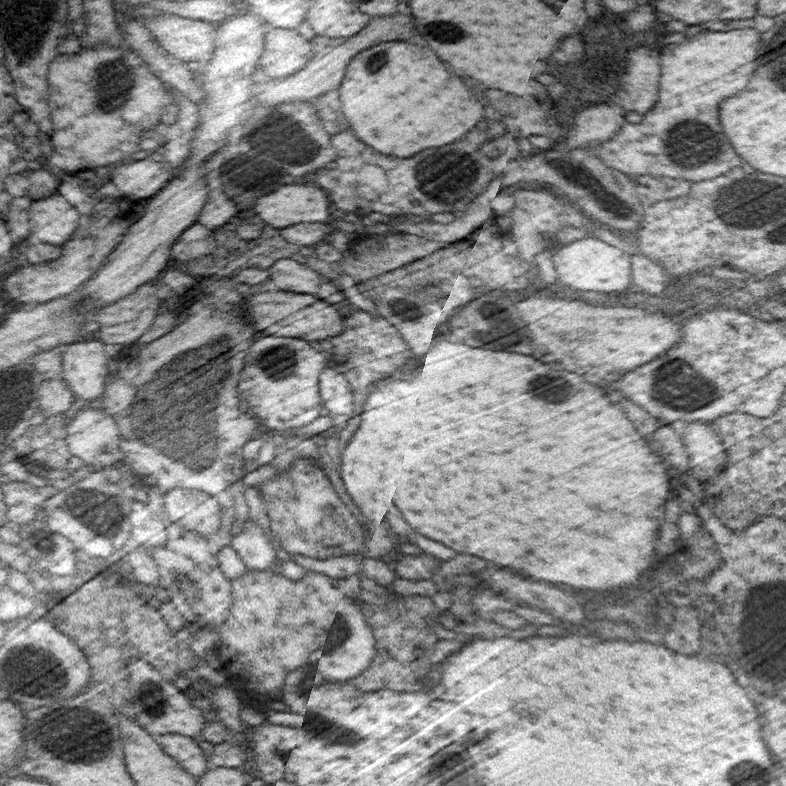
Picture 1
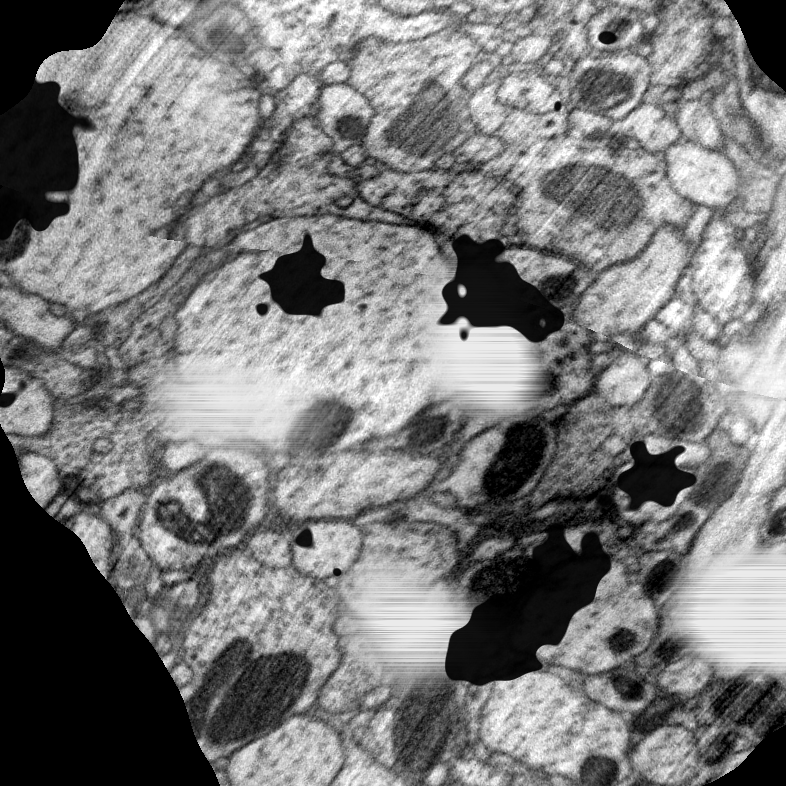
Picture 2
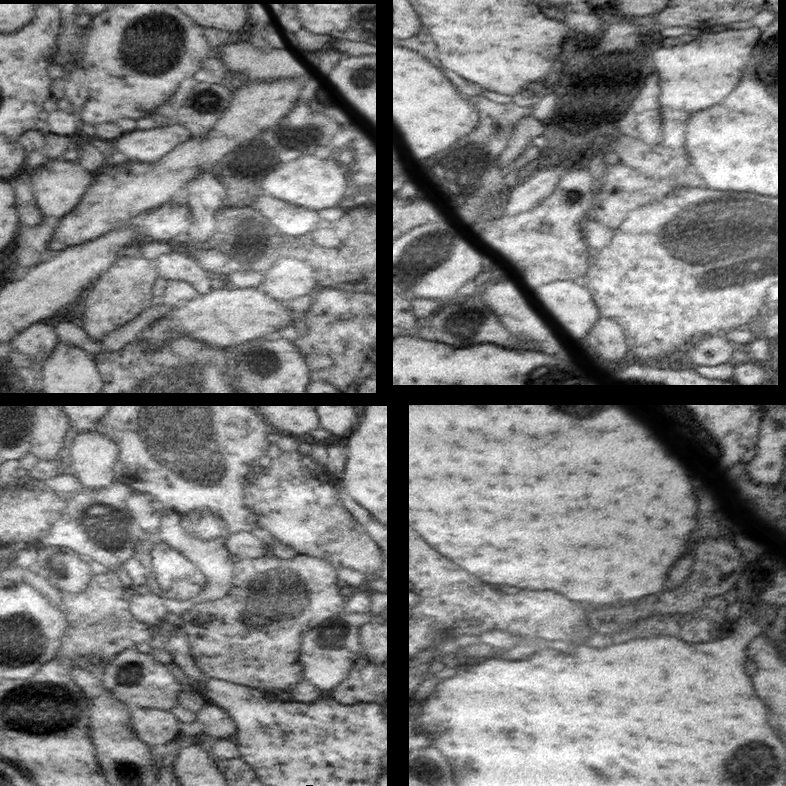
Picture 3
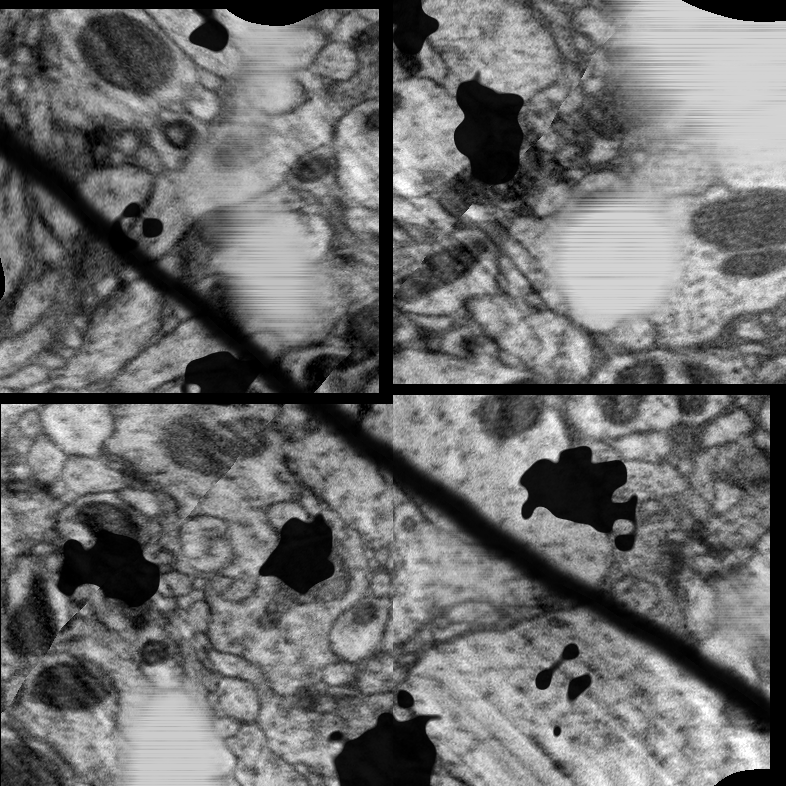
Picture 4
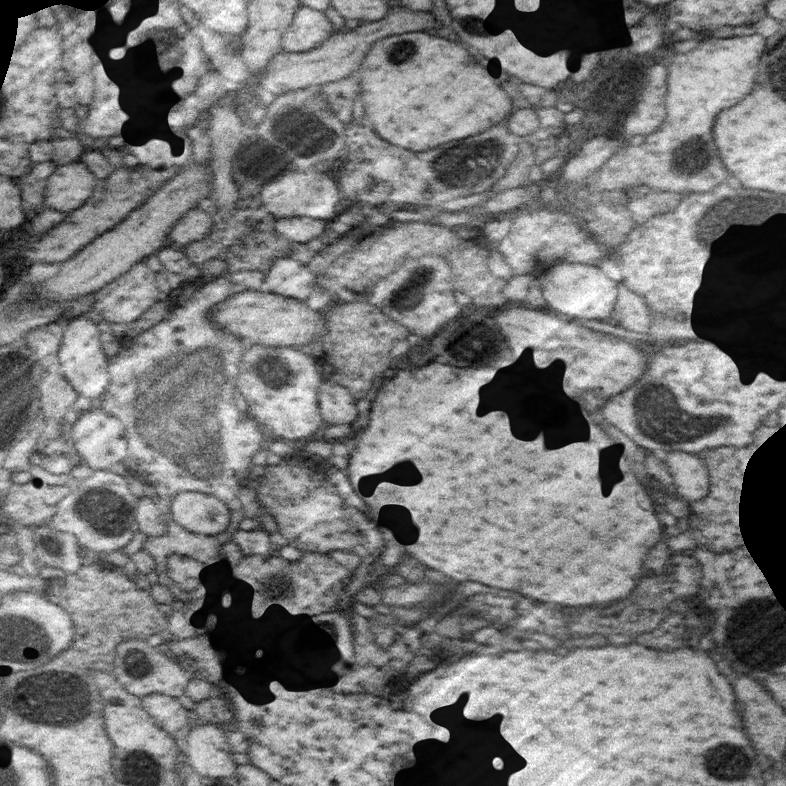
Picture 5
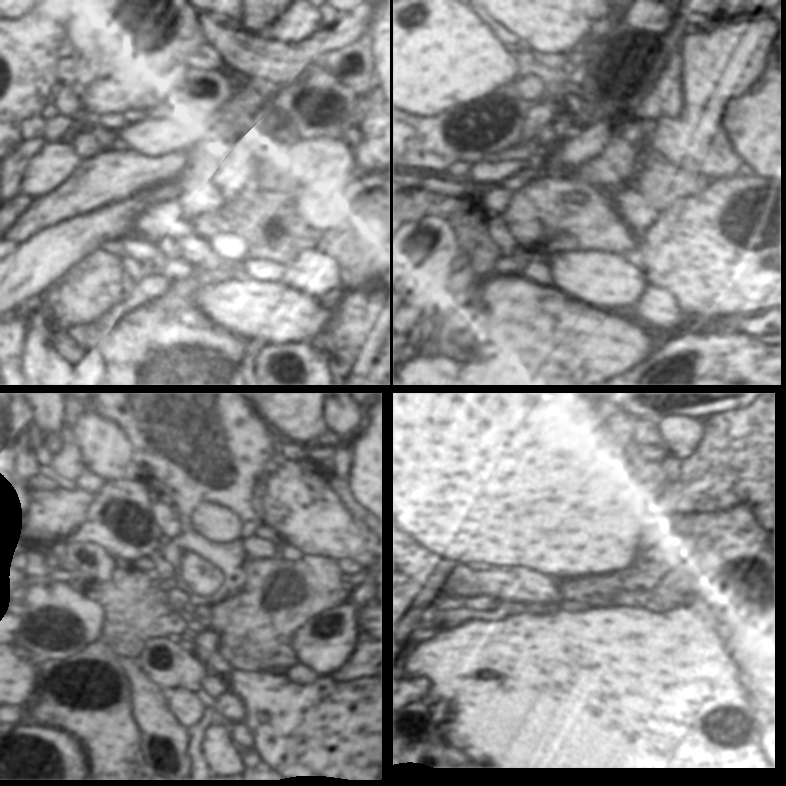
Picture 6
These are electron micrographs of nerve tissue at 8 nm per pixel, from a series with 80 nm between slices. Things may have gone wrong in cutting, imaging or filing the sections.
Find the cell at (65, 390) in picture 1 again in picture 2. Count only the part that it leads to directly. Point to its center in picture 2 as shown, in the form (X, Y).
(696, 123)

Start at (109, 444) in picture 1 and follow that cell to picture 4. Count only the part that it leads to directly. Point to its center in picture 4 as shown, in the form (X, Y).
(85, 474)

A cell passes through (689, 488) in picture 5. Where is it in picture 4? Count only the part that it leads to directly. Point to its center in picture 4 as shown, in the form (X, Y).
(653, 446)

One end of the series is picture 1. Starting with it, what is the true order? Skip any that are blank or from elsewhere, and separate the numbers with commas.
1, 5, 6, 3, 2, 4

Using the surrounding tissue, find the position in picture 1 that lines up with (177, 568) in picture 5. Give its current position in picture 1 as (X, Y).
(178, 582)

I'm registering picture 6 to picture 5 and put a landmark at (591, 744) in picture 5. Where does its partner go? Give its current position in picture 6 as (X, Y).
(595, 695)

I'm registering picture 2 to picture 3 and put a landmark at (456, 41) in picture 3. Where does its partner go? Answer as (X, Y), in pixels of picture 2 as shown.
(558, 700)

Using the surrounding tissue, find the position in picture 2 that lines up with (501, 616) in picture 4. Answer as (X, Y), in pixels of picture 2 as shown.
(220, 183)

